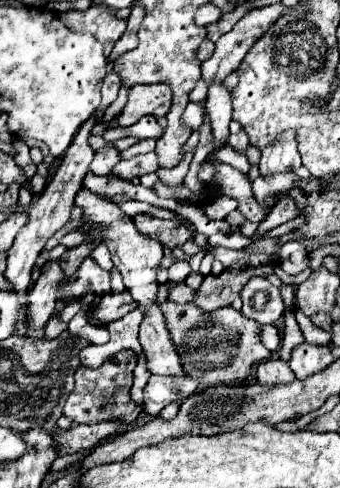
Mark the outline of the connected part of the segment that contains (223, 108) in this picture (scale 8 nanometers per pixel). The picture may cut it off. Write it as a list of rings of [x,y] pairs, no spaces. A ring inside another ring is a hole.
[[[210,84],[208,86],[206,112],[212,122],[214,146],[224,146],[230,136],[228,124],[232,120],[232,98],[230,98],[230,92],[224,88],[224,84]]]

